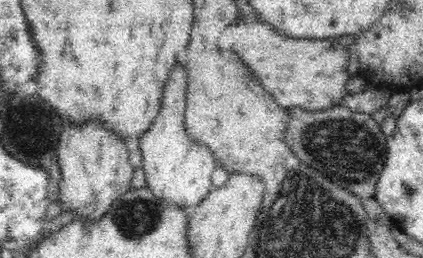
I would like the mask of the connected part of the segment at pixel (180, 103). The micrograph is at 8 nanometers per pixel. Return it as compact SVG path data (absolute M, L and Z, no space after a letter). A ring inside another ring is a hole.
M177 65L165 83L165 91L161 97L161 108L158 109L151 129L139 138L146 186L157 198L157 201L171 202L181 210L199 206L205 197L213 191L211 175L213 175L215 167L218 166L208 147L195 144L187 136L187 126L185 125L187 91L188 75L181 65Z

